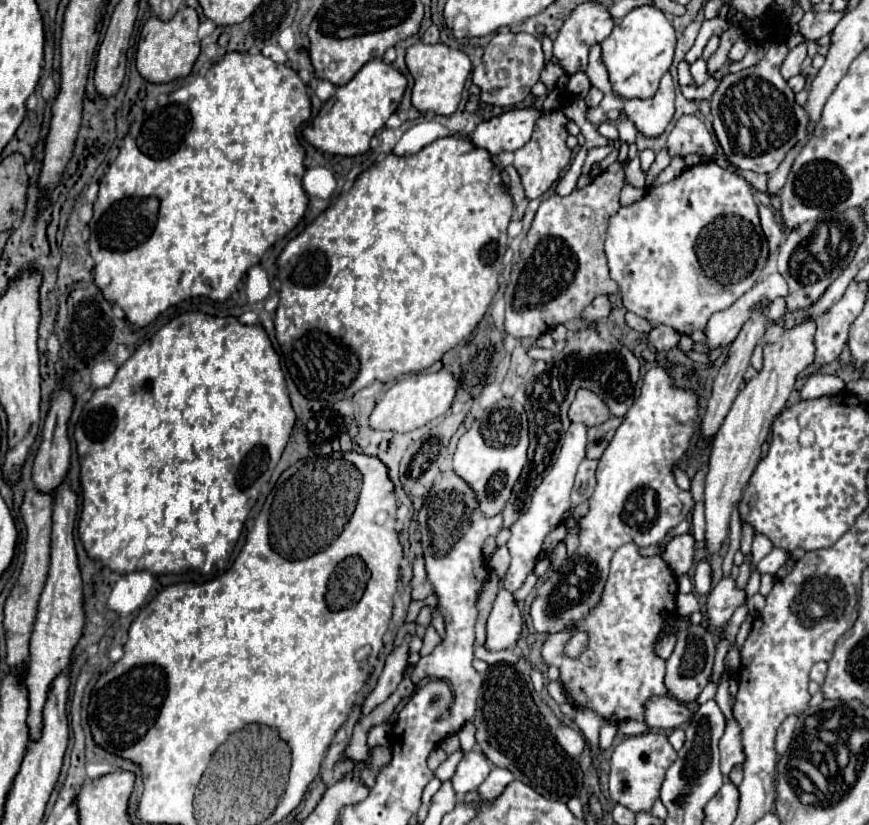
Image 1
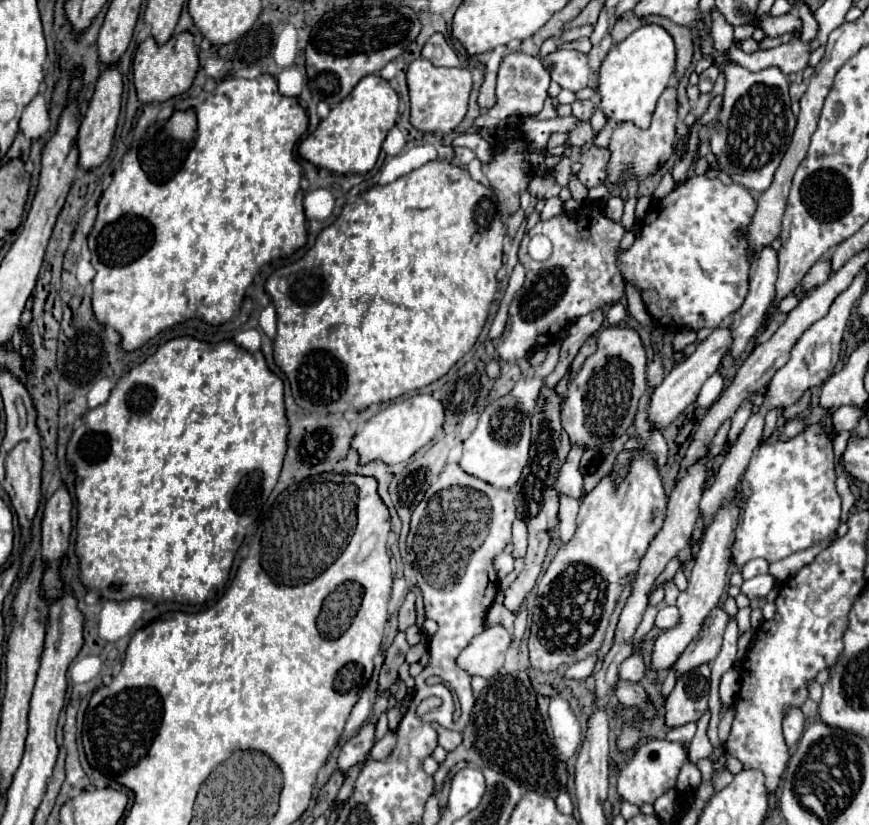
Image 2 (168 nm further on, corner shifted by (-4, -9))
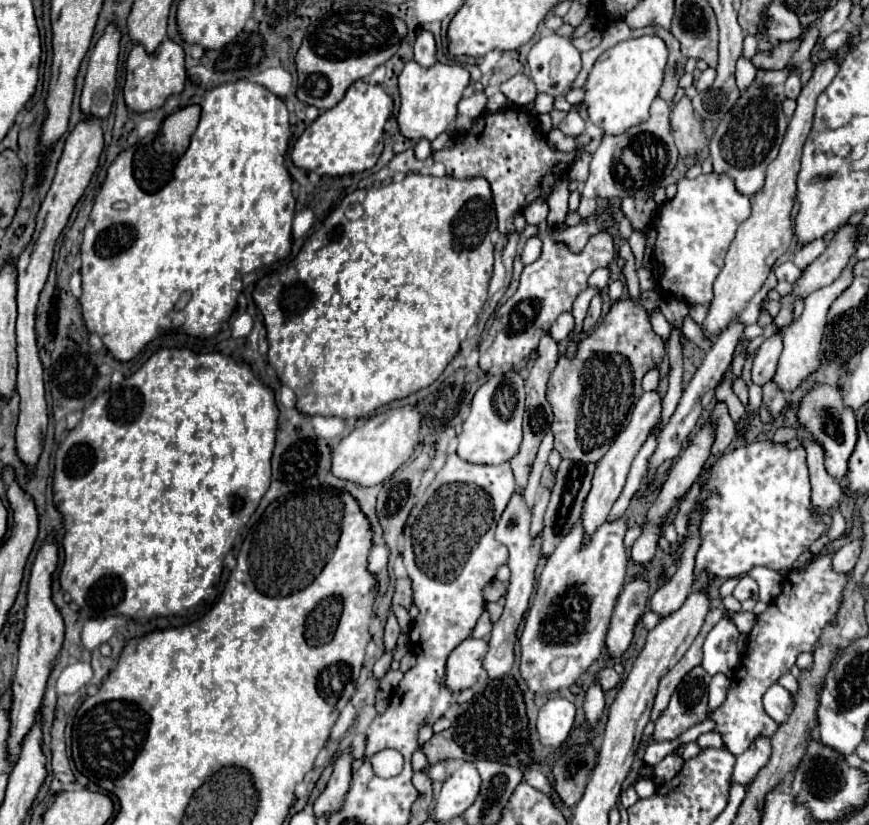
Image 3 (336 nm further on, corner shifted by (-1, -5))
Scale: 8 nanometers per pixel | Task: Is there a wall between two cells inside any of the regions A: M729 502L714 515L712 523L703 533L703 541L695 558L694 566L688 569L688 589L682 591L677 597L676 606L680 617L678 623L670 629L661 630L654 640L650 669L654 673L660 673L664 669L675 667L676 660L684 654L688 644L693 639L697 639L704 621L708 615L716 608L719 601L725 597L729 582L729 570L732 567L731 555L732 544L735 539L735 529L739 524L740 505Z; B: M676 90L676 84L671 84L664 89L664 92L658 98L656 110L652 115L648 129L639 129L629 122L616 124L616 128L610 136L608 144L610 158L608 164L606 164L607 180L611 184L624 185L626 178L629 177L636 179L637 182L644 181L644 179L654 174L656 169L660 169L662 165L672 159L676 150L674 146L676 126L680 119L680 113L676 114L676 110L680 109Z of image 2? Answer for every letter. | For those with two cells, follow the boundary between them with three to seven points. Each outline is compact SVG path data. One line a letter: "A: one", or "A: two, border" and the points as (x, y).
A: one
B: one

